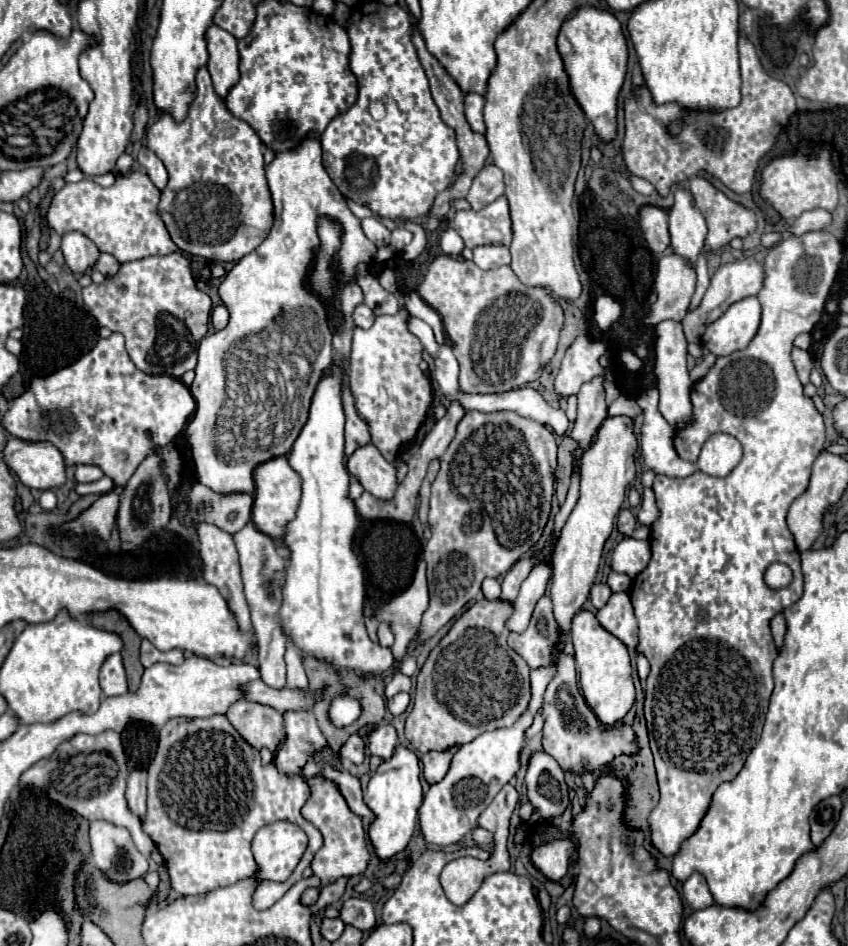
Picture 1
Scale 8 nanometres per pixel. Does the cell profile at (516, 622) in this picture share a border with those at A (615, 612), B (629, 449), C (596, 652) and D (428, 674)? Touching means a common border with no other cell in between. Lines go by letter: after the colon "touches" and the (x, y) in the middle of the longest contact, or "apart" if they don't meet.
A: apart
B: touches (550, 577)
C: apart
D: touches (508, 618)

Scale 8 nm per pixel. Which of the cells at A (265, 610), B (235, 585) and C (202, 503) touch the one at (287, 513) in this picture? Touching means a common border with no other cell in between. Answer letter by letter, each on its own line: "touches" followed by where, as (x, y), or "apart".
A: touches (262, 531)
B: apart
C: touches (251, 507)

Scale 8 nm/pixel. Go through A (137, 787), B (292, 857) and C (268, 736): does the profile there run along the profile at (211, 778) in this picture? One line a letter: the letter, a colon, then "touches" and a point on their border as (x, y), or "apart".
A: touches (146, 794)
B: touches (299, 859)
C: touches (240, 734)

